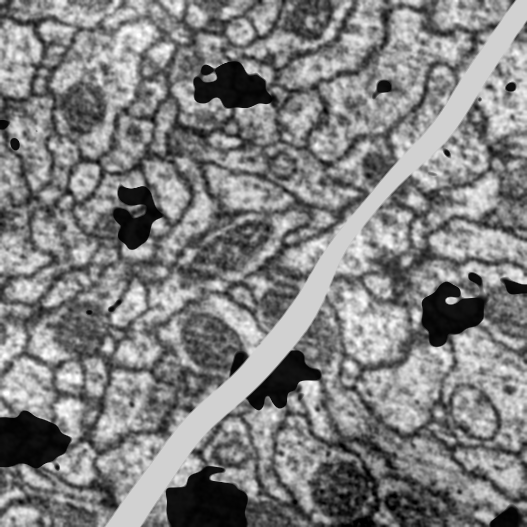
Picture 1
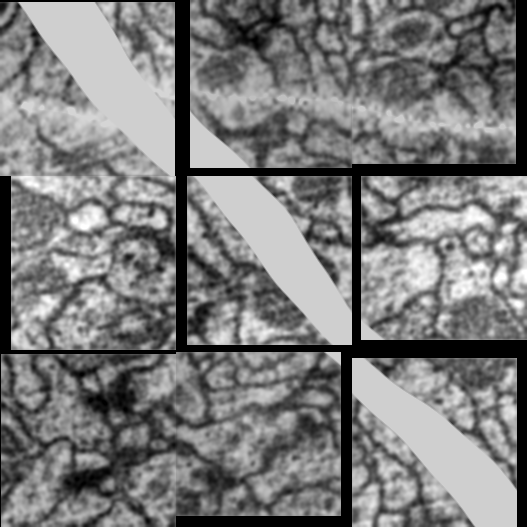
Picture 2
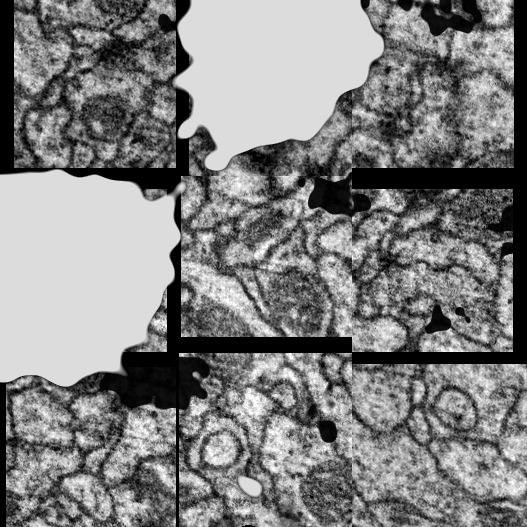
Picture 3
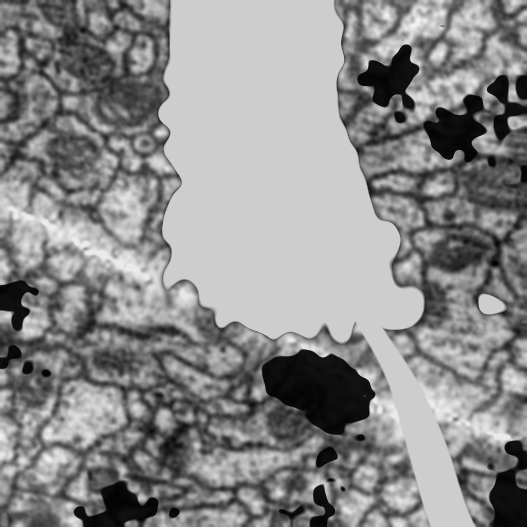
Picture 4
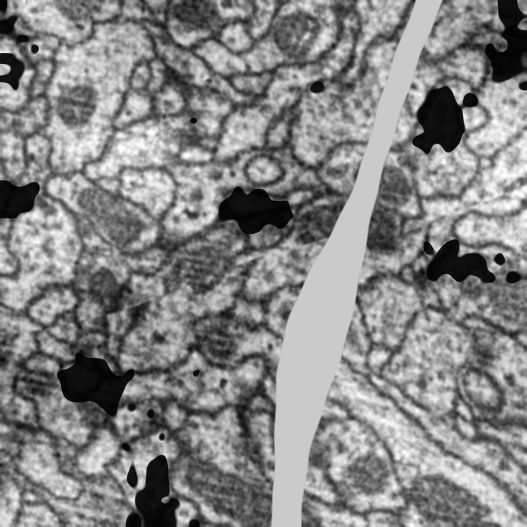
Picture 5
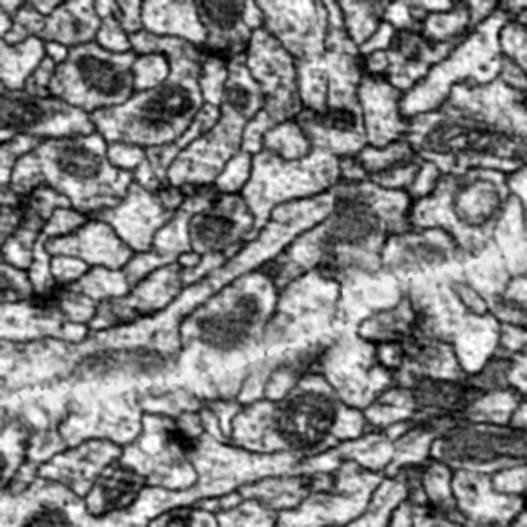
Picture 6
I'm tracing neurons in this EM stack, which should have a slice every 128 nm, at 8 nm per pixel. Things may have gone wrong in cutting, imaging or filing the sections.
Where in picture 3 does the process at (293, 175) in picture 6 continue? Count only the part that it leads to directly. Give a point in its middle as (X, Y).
(385, 467)

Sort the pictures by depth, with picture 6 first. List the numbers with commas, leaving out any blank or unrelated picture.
6, 4, 2, 3, 1, 5

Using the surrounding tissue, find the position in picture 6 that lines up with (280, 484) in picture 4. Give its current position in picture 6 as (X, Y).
(303, 484)

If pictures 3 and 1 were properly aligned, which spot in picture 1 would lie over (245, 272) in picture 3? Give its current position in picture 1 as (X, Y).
(231, 279)

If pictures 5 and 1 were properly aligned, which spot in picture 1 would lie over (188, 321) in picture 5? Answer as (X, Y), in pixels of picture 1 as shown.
(179, 321)

